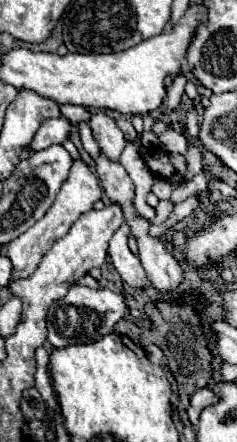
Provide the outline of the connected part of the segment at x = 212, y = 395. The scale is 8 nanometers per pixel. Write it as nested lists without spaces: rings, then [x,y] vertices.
[[[206,386],[206,388],[196,390],[196,392],[192,394],[192,398],[190,398],[190,412],[188,412],[188,414],[190,414],[190,422],[192,422],[192,426],[198,424],[200,412],[202,412],[206,406],[216,404],[218,400],[220,400],[220,396],[218,396],[218,392],[214,392],[212,386]]]

